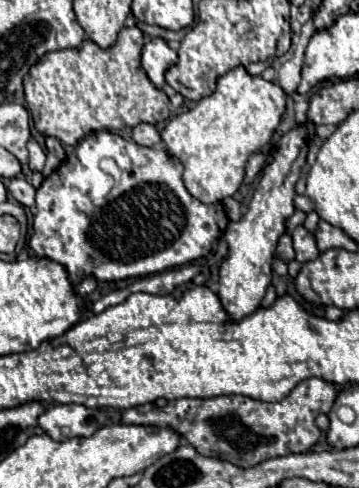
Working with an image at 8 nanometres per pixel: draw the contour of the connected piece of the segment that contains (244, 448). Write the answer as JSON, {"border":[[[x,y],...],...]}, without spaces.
{"border":[[[312,377],[298,383],[284,401],[264,403],[244,395],[222,395],[210,399],[174,399],[164,407],[140,405],[122,411],[122,423],[162,425],[176,429],[198,453],[220,455],[240,467],[254,467],[262,459],[308,453],[320,437],[316,427],[318,413],[328,413],[334,405],[336,389],[332,383]]]}

